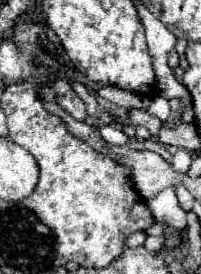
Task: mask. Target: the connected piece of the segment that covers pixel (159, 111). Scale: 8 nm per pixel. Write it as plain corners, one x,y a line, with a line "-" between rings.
154,96
154,98
152,98
152,102
148,104
146,112
150,112
152,116
156,116
156,118
160,118
160,120
164,122
164,120
168,118
168,114
170,114
168,100
164,100
164,98
160,98
160,96

